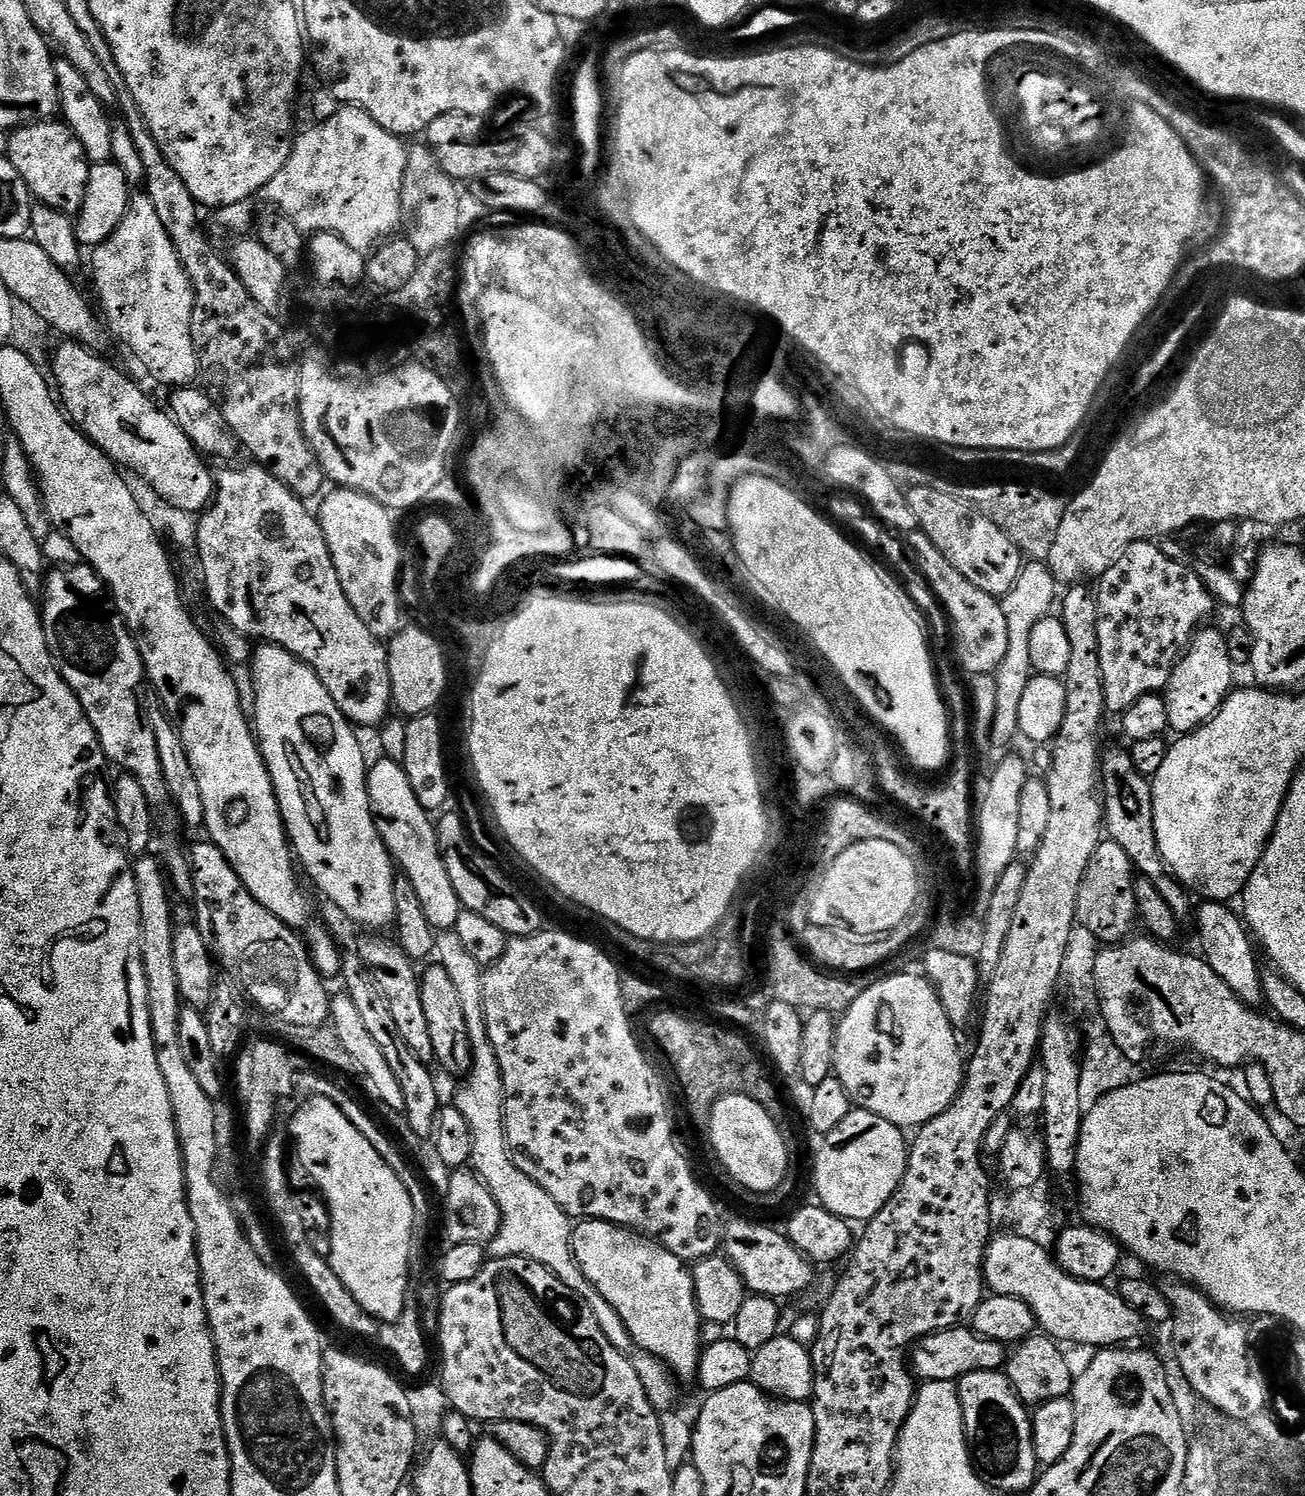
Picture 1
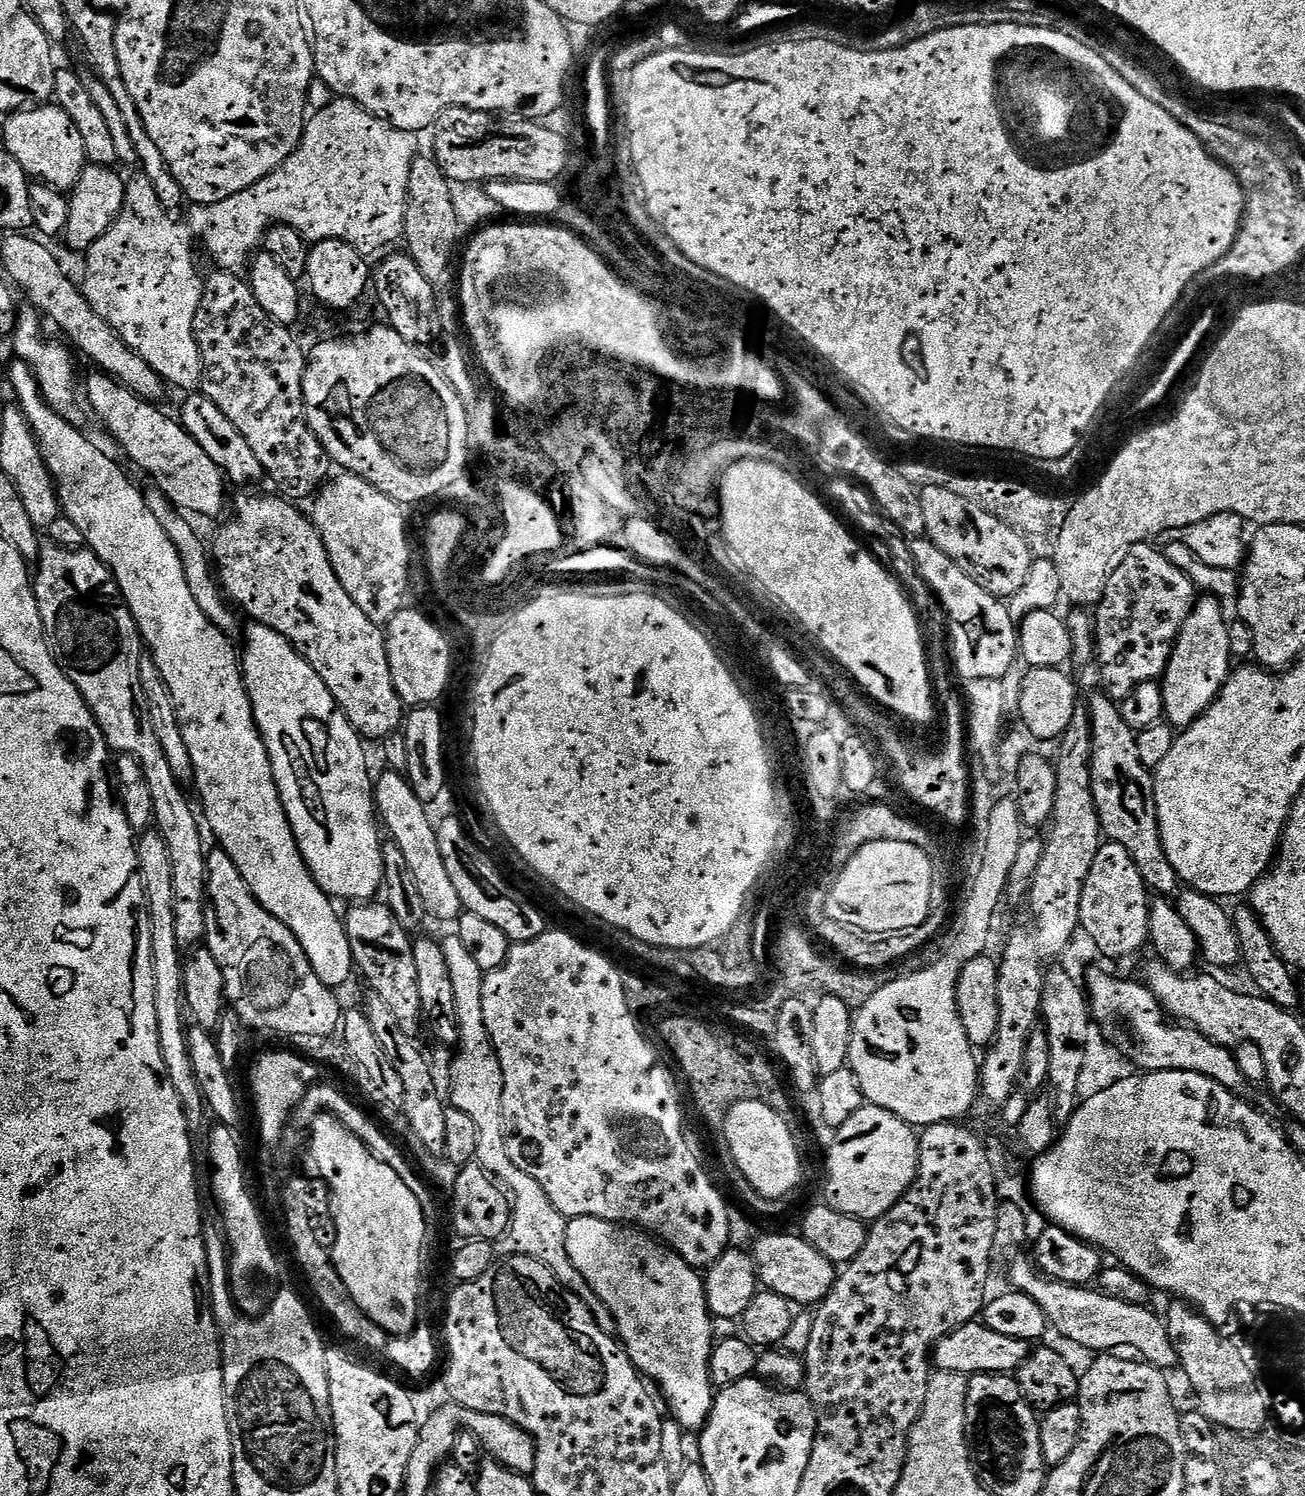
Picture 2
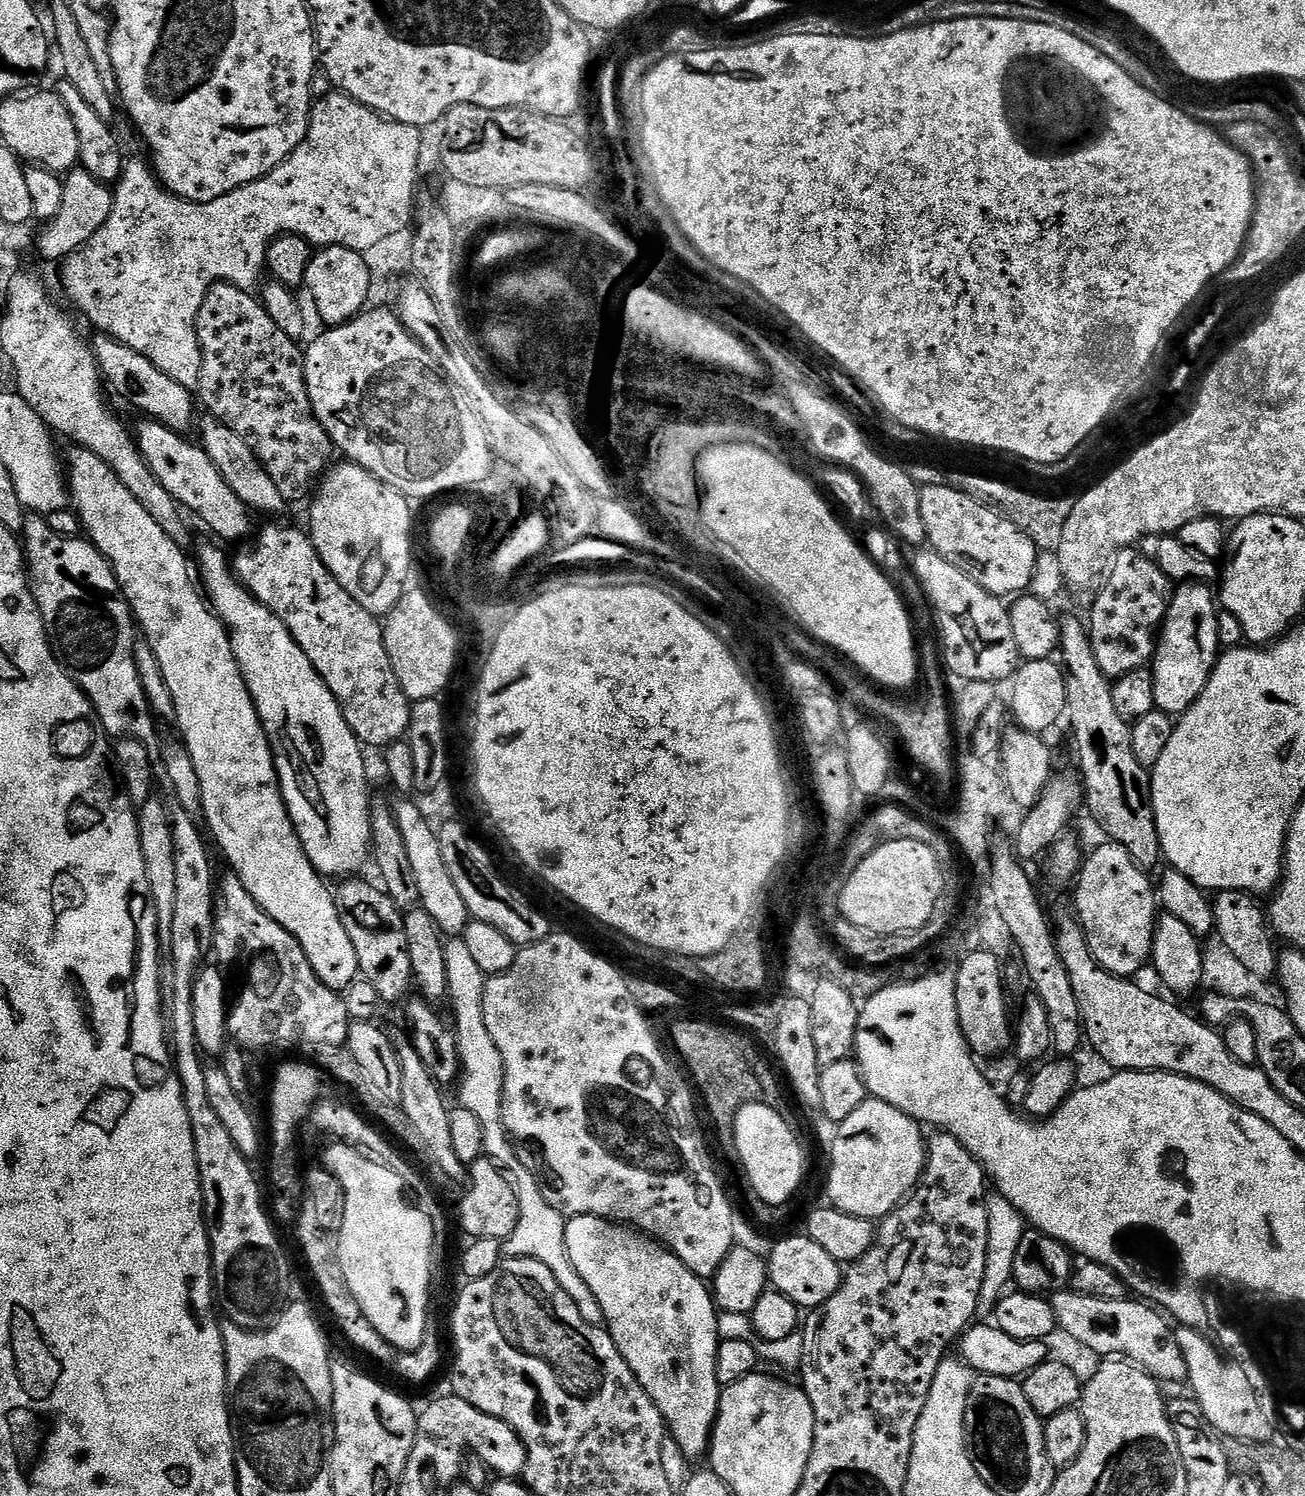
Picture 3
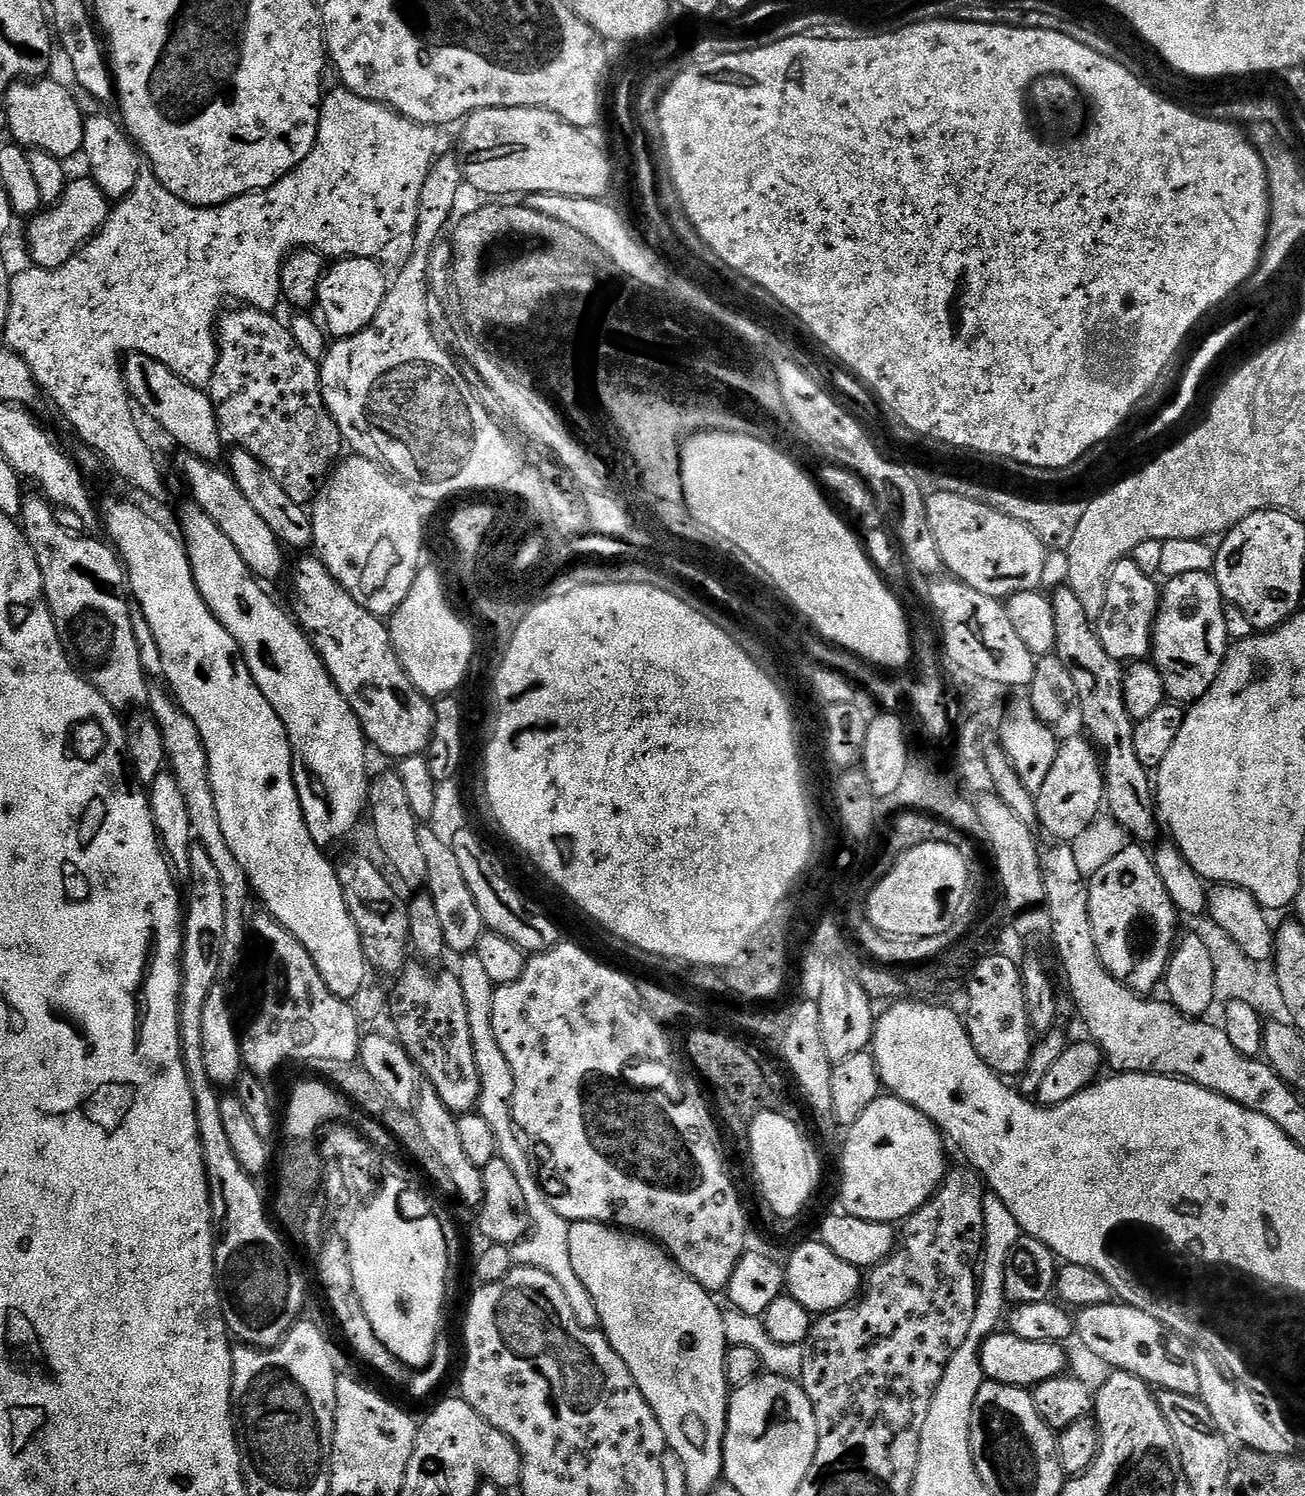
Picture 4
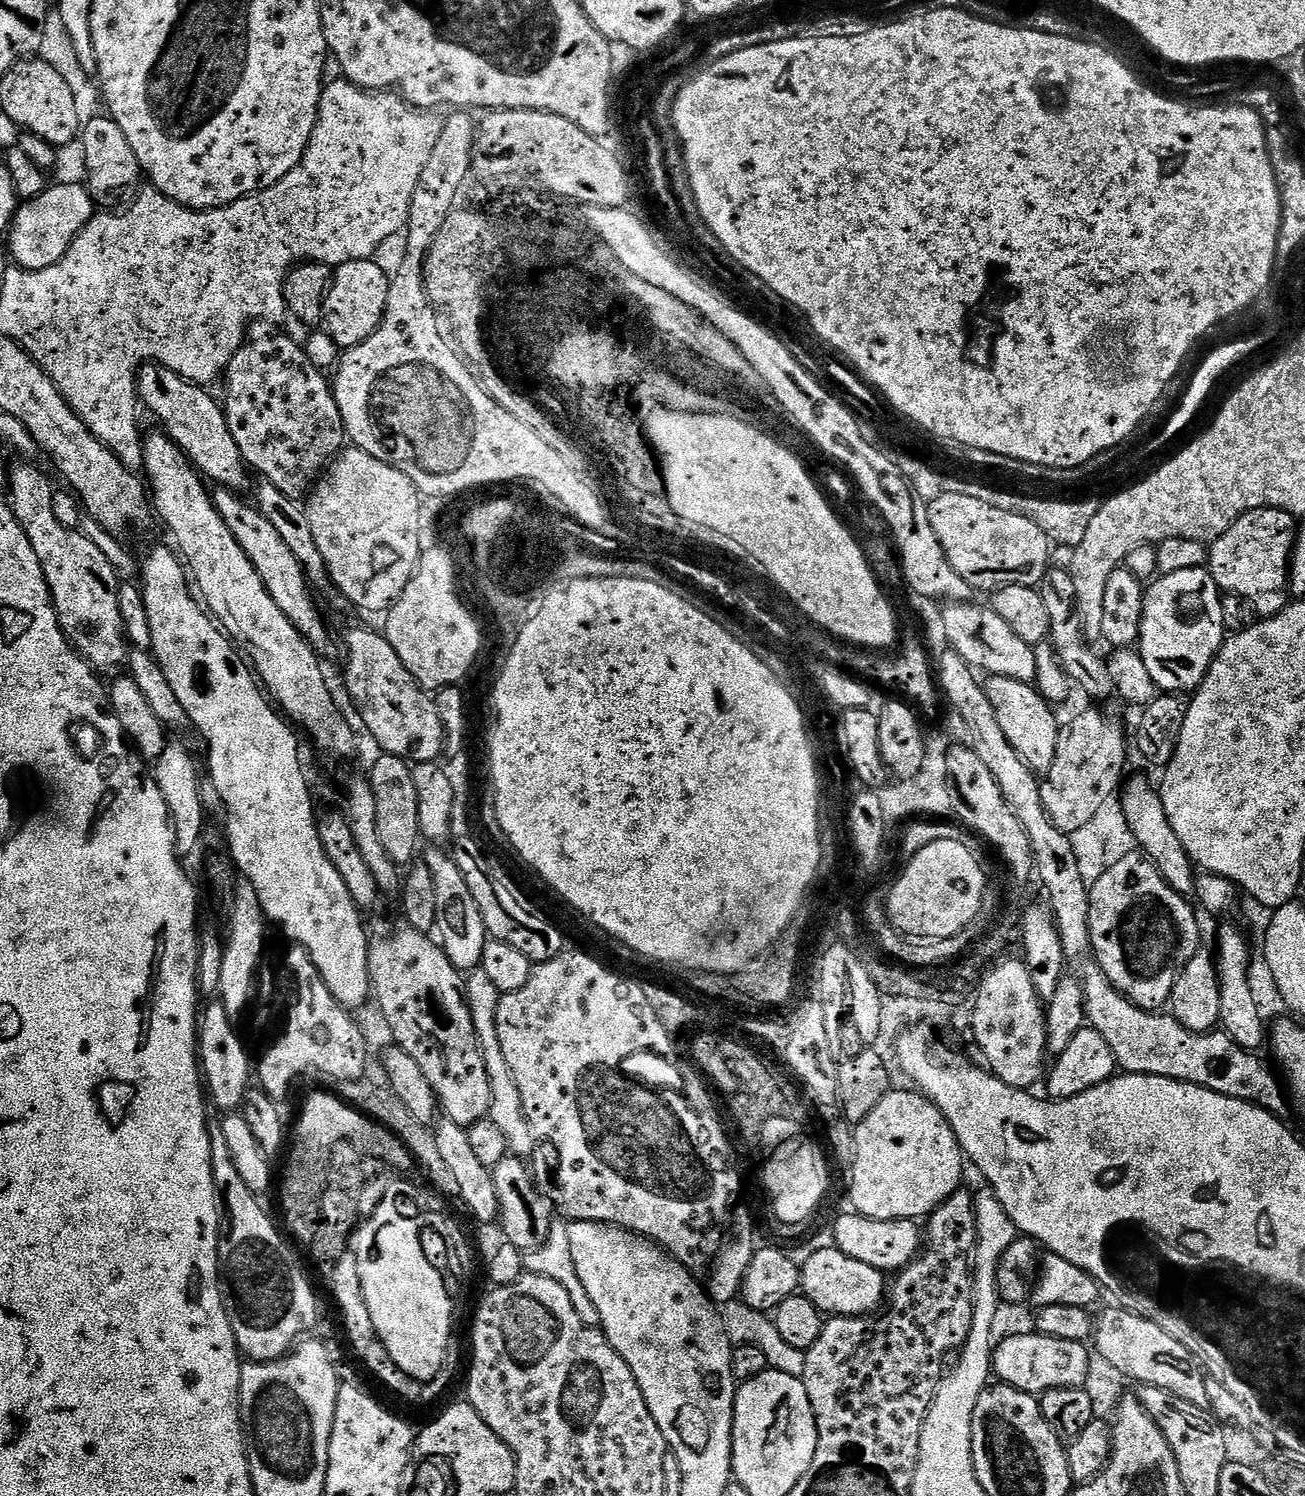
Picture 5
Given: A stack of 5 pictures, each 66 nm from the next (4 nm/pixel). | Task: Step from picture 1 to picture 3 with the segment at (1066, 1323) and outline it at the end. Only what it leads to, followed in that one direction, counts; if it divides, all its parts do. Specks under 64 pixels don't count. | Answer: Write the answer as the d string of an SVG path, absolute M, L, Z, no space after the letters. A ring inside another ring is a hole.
M1077 1290L1059 1291L1051 1297L1050 1303L1056 1315L1059 1331L1065 1332L1074 1343L1081 1344L1082 1347L1089 1348L1090 1351L1104 1356L1100 1358L1127 1358L1131 1363L1143 1368L1144 1371L1155 1376L1165 1385L1184 1384L1187 1381L1188 1366L1176 1341L1173 1325L1155 1307L1136 1298L1127 1298L1122 1301L1104 1301L1092 1295L1083 1295Z

